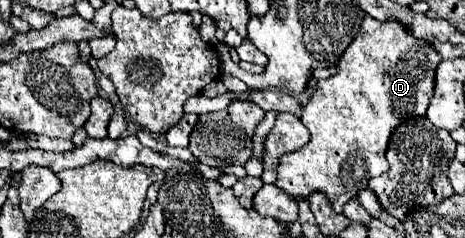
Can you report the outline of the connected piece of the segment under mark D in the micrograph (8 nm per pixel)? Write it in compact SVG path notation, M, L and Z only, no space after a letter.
M367 16L361 22L361 32L355 40L347 46L341 60L337 62L337 72L327 78L319 80L317 88L303 108L301 122L311 134L311 140L305 148L285 154L277 166L277 180L275 184L291 194L293 198L309 196L313 190L325 192L333 204L333 210L341 214L343 204L353 198L367 182L375 176L381 176L389 170L385 150L389 148L389 138L393 130L405 122L405 118L423 118L433 98L435 90L435 70L441 62L441 54L433 50L433 46L421 42L421 38L413 38L409 30L397 20L377 22L375 18Z

